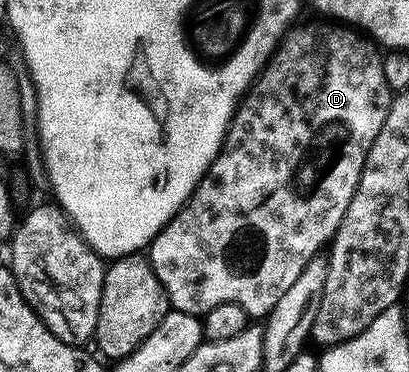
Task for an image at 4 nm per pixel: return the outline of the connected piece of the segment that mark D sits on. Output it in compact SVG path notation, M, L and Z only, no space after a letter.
M334 22L322 23L326 24L306 24L303 28L291 27L278 41L278 47L274 49L266 65L246 89L245 95L238 101L234 114L230 117L230 125L226 127L222 146L216 158L210 163L210 171L194 187L194 195L150 241L148 245L150 268L154 271L160 286L166 291L166 299L173 311L187 312L201 317L224 302L236 302L246 311L247 317L266 318L276 306L276 302L280 302L284 290L288 290L288 286L292 286L292 282L300 278L304 268L321 253L318 251L321 248L323 251L333 240L348 210L348 202L352 202L352 194L360 182L360 174L364 170L368 150L372 142L376 142L376 134L380 134L384 126L384 118L386 111L390 109L392 93L384 78L383 57L378 56L379 49L361 31L349 26L339 26Z

